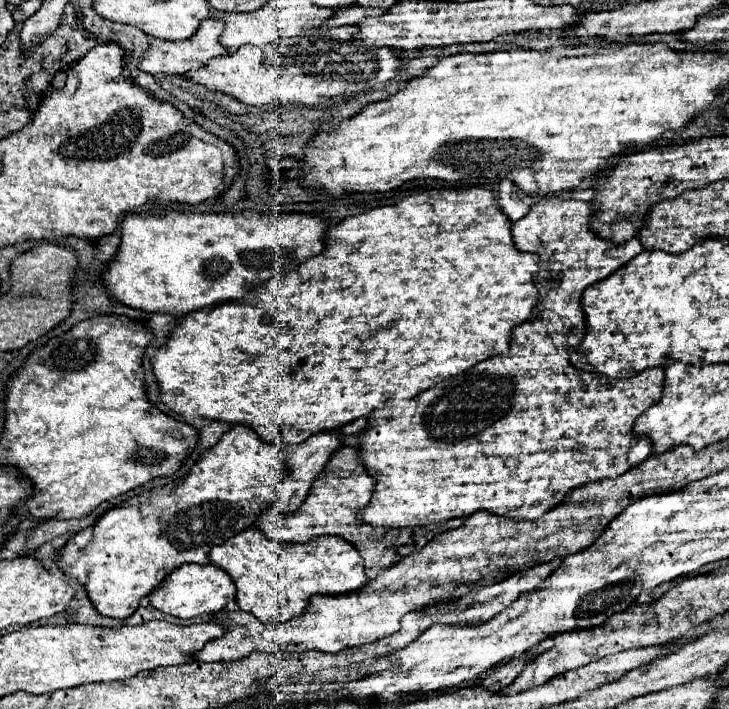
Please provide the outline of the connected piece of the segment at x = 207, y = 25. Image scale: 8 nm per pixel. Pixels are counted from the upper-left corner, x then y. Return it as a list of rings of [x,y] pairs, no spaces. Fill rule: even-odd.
[[[206,18],[194,36],[190,36],[188,40],[178,40],[178,42],[168,42],[168,40],[150,40],[150,46],[144,54],[144,58],[138,62],[138,68],[142,72],[148,72],[148,74],[184,74],[184,72],[192,72],[196,68],[202,68],[204,64],[208,64],[208,60],[216,58],[216,56],[222,56],[224,52],[228,52],[226,48],[220,46],[218,38],[220,38],[220,32],[224,30],[224,24],[220,24],[220,18]]]

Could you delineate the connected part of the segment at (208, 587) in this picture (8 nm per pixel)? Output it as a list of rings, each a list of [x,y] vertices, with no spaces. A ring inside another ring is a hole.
[[[184,564],[184,566],[176,568],[174,572],[170,572],[148,598],[150,598],[150,604],[164,614],[184,618],[184,620],[200,618],[206,614],[220,612],[228,600],[234,600],[236,588],[230,580],[232,578],[224,570],[220,570],[212,564],[206,564],[206,566]]]

